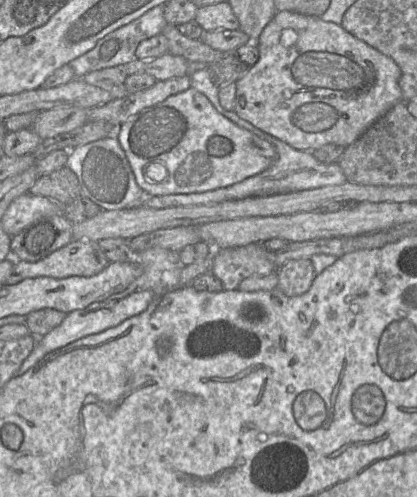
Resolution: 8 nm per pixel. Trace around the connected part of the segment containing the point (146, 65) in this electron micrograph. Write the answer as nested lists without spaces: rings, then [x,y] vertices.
[[[169,52],[151,60],[136,59],[124,65],[119,65],[128,76],[138,73],[152,75],[157,81],[178,78],[188,75],[189,62],[182,56]]]

